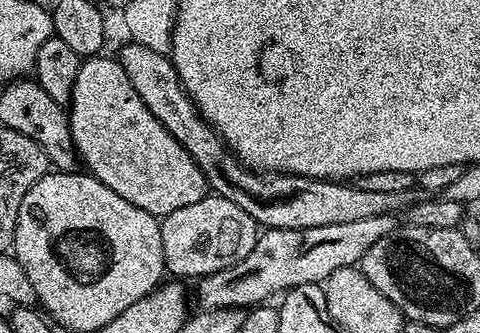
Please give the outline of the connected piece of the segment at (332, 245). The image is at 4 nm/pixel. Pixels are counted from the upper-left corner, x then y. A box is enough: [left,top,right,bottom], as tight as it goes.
[197,215,400,310]

